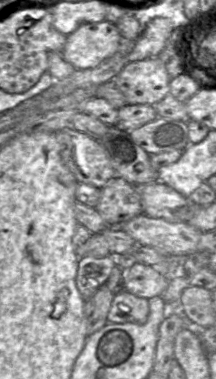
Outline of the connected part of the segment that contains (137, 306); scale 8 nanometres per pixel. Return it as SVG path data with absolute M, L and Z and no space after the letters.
M122 291L114 296L107 319L109 323L115 324L144 324L148 316L149 301L147 299Z

